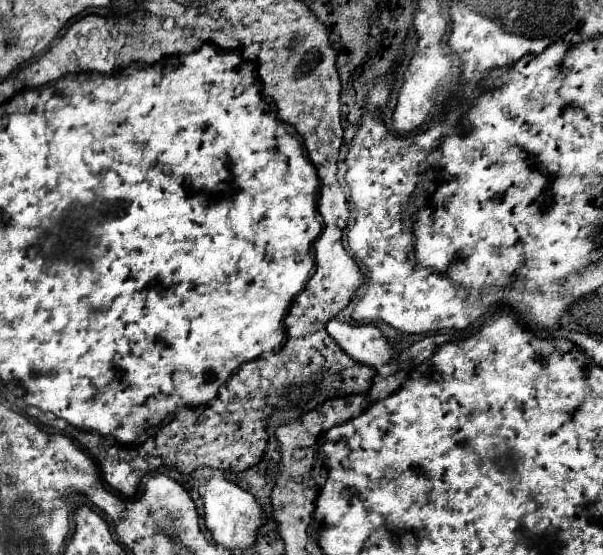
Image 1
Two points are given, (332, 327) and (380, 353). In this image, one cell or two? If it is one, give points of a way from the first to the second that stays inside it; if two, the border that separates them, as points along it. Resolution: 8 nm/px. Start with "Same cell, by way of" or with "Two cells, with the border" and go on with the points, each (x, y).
Same cell, by way of (348, 345), (367, 355)

